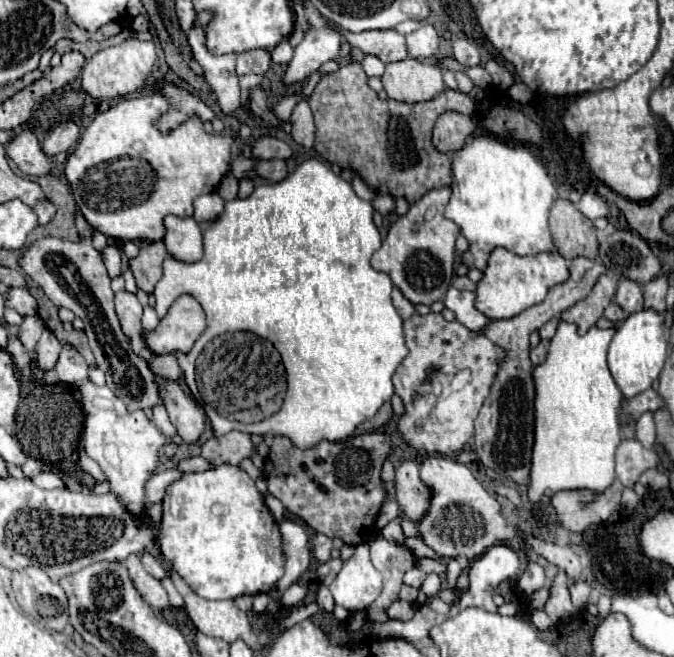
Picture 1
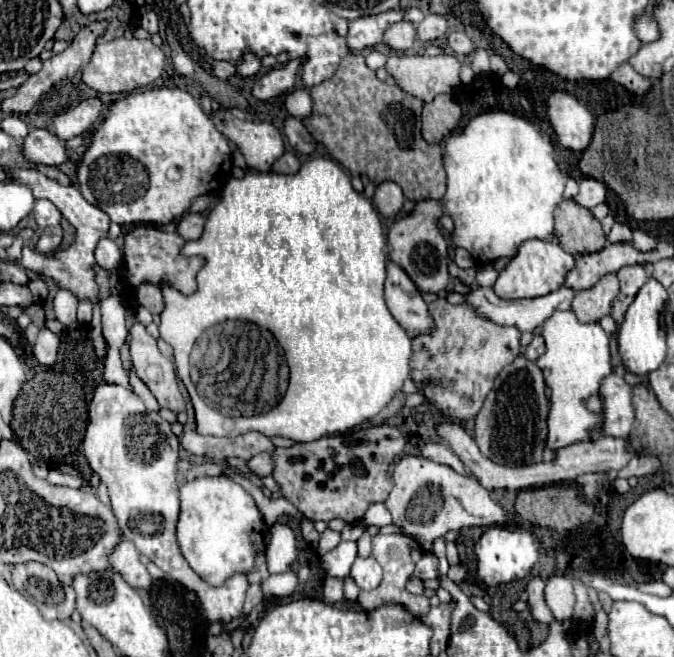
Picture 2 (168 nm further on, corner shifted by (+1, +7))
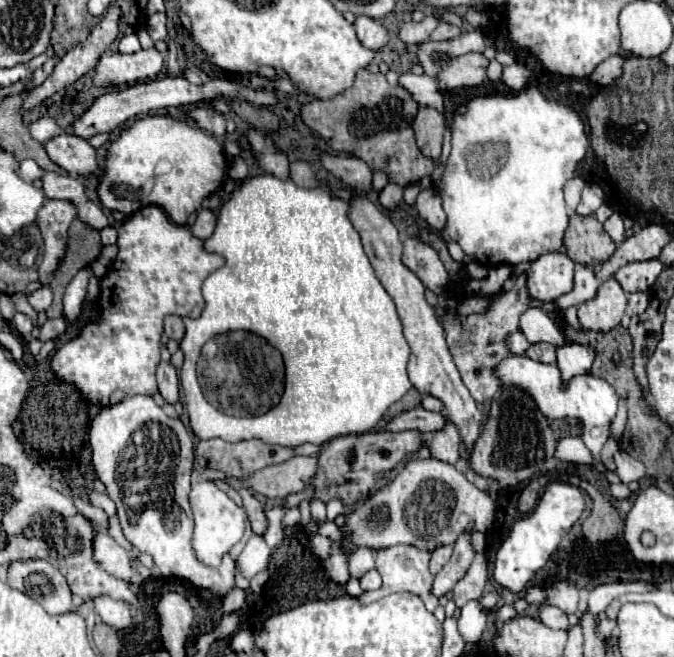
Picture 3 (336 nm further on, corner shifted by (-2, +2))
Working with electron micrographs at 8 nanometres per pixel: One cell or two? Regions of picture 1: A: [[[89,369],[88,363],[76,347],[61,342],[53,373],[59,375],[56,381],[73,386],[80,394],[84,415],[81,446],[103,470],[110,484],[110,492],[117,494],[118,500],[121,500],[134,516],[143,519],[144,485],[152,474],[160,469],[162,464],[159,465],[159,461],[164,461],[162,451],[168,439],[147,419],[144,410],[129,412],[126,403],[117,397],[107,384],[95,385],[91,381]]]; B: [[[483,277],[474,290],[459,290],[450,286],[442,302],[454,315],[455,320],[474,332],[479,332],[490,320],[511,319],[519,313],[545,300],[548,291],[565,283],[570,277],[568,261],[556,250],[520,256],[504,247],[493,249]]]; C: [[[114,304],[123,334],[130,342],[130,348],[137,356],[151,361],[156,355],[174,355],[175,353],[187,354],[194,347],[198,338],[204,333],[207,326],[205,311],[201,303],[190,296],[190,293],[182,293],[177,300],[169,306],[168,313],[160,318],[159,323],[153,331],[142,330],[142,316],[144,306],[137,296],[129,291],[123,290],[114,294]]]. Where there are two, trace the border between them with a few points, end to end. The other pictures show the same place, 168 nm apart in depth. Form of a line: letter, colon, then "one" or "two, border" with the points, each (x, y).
A: one
B: two, border (474, 290), (475, 306), (490, 319)
C: two, border (142, 330), (141, 334), (144, 341), (155, 355)

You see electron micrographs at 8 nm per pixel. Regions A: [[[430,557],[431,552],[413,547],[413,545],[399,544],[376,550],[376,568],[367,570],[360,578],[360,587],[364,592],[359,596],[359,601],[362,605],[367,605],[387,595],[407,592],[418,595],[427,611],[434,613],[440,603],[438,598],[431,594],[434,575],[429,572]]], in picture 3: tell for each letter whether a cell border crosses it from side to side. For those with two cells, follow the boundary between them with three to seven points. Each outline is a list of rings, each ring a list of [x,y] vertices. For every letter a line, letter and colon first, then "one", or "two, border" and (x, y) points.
A: two, border (376, 568), (375, 570), (381, 578), (381, 583), (376, 589), (364, 592)

